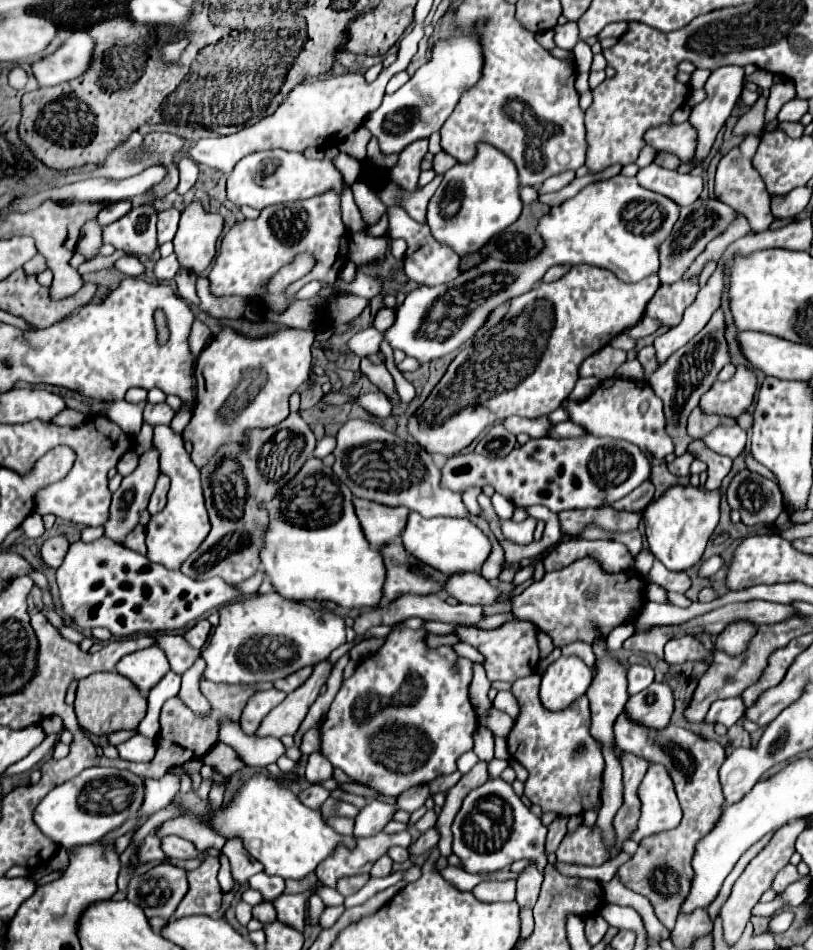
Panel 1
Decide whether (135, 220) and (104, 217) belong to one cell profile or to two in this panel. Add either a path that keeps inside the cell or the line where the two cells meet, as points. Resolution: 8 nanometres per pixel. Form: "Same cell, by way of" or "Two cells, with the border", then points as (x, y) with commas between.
Two cells, with the border (103, 227), (112, 224), (115, 220), (119, 220), (121, 216), (130, 212), (132, 208)

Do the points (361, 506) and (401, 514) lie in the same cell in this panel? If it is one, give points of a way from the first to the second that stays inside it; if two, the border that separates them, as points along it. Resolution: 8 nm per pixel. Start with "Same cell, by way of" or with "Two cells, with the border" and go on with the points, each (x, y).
Same cell, by way of (381, 512)

